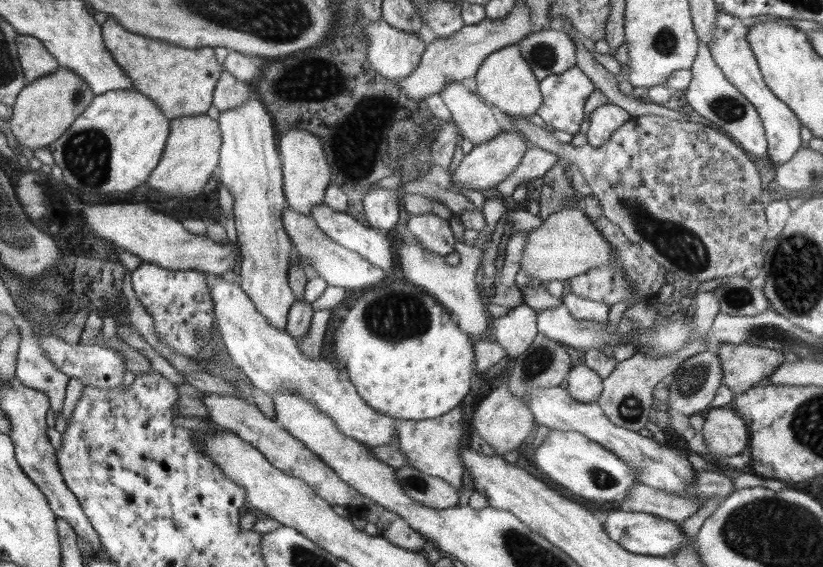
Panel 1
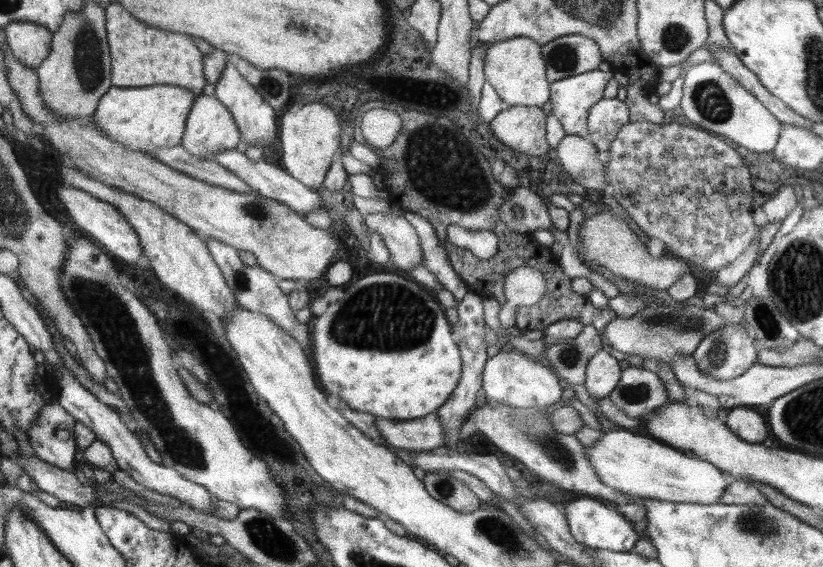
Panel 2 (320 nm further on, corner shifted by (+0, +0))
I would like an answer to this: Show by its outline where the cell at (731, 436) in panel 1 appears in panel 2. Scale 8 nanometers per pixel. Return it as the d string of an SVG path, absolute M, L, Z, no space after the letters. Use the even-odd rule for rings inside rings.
M739 405L728 411L725 423L739 439L750 444L758 444L769 436L766 422L767 420L758 412Z

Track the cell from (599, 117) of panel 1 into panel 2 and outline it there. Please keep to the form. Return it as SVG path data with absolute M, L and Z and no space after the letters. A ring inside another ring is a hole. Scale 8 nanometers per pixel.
M602 97L592 105L587 116L586 126L590 132L590 142L598 152L609 150L618 131L629 122L629 110L625 101L616 97Z

